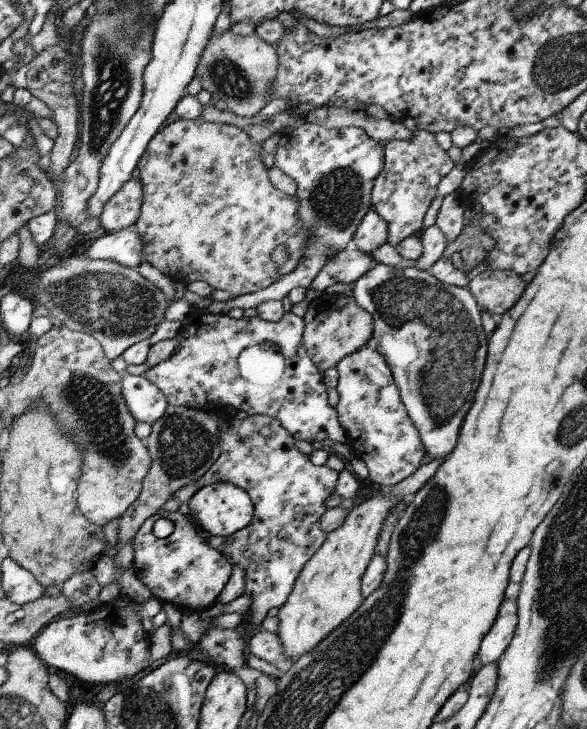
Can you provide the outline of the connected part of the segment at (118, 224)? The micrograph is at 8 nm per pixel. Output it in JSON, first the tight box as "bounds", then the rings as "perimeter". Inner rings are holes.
{"bounds":[99,178,143,233],"perimeter":[[[132,178],[107,201],[99,224],[107,233],[134,226],[138,221],[143,191],[139,179]]]}

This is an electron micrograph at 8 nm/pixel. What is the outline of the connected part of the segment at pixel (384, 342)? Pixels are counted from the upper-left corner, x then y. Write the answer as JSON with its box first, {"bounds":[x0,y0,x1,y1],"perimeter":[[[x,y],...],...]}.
{"bounds":[353,263,487,460],"perimeter":[[[378,263],[376,267],[372,268],[368,273],[364,274],[356,283],[354,283],[353,298],[355,302],[366,310],[373,319],[373,339],[372,344],[376,348],[377,352],[385,359],[385,362],[390,368],[394,383],[400,394],[400,399],[406,408],[408,417],[412,420],[413,426],[419,431],[422,443],[426,448],[428,454],[430,454],[432,460],[436,458],[442,458],[446,456],[448,452],[452,452],[452,448],[456,446],[456,440],[458,440],[458,434],[460,434],[460,428],[462,428],[462,422],[464,422],[464,416],[468,414],[468,410],[472,408],[472,402],[474,402],[474,394],[480,386],[480,378],[482,378],[482,368],[484,368],[484,360],[486,360],[486,342],[487,335],[483,332],[483,325],[481,324],[481,310],[477,306],[474,296],[468,291],[466,287],[456,287],[450,285],[444,285],[434,276],[427,271],[418,271],[414,268],[399,268],[384,265]]]}

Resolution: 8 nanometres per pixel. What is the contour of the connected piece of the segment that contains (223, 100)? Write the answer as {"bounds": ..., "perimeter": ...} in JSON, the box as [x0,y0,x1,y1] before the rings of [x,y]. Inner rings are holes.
{"bounds":[195,29,278,117],"perimeter":[[[231,29],[216,36],[211,34],[196,66],[195,76],[212,97],[215,104],[244,117],[254,117],[272,100],[269,87],[278,67],[276,48],[255,33],[234,36]]]}

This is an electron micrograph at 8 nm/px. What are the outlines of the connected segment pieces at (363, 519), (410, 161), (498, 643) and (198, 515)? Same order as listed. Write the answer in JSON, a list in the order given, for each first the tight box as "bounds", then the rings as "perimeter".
[{"bounds":[277,489,409,660],"perimeter":[[[383,489],[382,496],[372,496],[366,502],[355,506],[352,512],[348,512],[344,524],[327,534],[320,549],[300,572],[288,601],[277,615],[280,620],[277,636],[281,639],[287,656],[292,660],[314,649],[364,602],[361,579],[375,556],[385,521],[403,500],[407,505],[409,502],[406,496],[394,497],[390,495],[390,491]]]},{"bounds":[371,130,456,247],"perimeter":[[[424,130],[415,131],[410,141],[392,140],[384,144],[384,167],[377,175],[371,193],[371,209],[373,209],[387,225],[387,240],[392,247],[396,247],[403,239],[417,235],[424,229],[423,220],[435,199],[436,189],[442,178],[456,165],[456,161],[449,158],[435,141],[435,135]]]},{"bounds":[477,600,517,666],"perimeter":[[[507,600],[500,606],[496,621],[481,643],[477,666],[499,663],[510,645],[517,626],[517,603]]]},{"bounds":[188,483,254,537],"perimeter":[[[231,483],[203,485],[188,501],[191,520],[208,536],[230,537],[248,527],[254,515],[252,500],[247,491]]]}]

